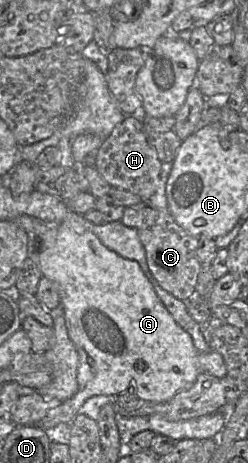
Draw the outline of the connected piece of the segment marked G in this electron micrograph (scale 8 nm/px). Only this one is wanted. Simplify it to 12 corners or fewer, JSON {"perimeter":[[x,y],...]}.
{"perimeter":[[61,223],[38,266],[57,286],[78,391],[164,402],[201,373],[191,335],[138,262]]}

